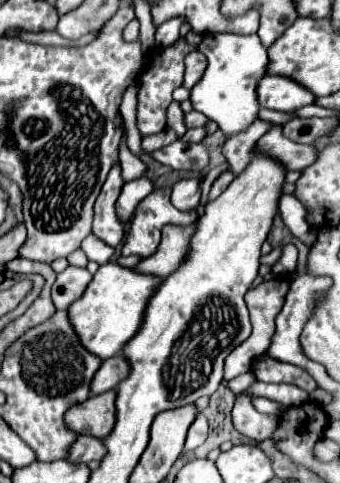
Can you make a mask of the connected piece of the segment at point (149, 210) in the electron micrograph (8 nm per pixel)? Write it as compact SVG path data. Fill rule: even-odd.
M154 190L138 206L134 220L128 228L122 254L138 254L142 258L156 252L160 244L160 230L164 224L192 224L198 218L196 212L180 212L170 202L170 190Z

